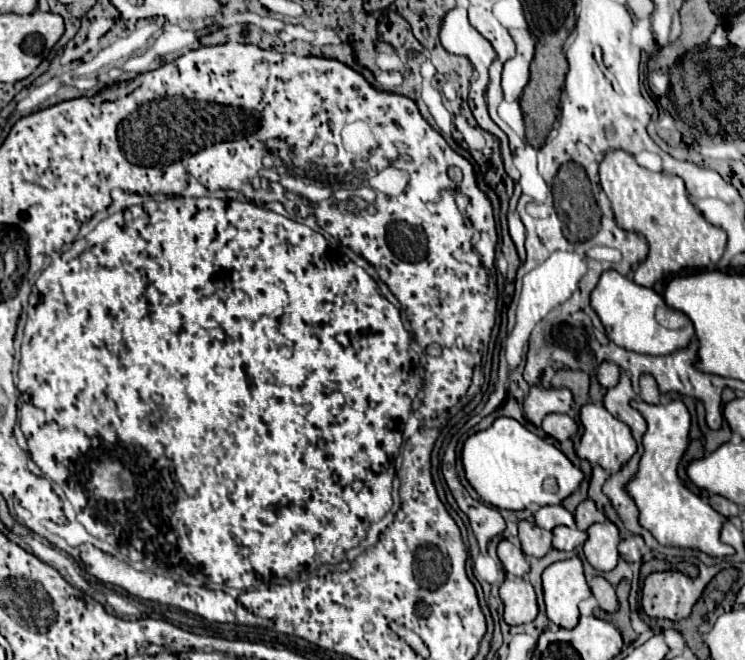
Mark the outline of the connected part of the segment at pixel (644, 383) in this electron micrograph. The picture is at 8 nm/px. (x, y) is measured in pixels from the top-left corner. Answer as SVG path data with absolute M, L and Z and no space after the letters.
M642 375L640 377L640 399L646 403L658 403L660 393L658 393L658 385L654 381L652 375Z

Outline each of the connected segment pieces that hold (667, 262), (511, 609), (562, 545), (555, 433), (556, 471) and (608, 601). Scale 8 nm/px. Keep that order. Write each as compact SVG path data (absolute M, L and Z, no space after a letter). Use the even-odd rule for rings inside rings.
M622 149L608 151L600 163L600 185L608 195L616 225L642 233L650 253L636 267L634 283L652 287L668 273L678 273L690 267L714 269L726 249L726 231L706 221L706 217L690 203L684 181L676 175L652 173L640 167L634 157Z
M506 579L500 587L500 599L504 603L504 621L508 625L524 625L538 615L536 593L528 581Z
M556 527L554 531L554 539L552 539L552 547L558 551L574 551L576 547L584 545L584 541L588 539L588 535L584 531L578 529L570 529L570 527Z
M550 413L544 417L542 421L542 429L546 435L554 437L556 441L566 441L576 433L576 423L570 415L562 415L562 413Z
M498 417L488 429L468 437L462 449L462 463L474 491L498 509L506 509L506 467L510 467L510 511L526 509L530 505L560 505L584 477L560 449L546 443L536 433L530 433L510 417ZM548 477L556 479L558 491L552 493L542 489L542 483Z
M594 577L590 581L590 589L592 589L592 595L596 597L600 609L612 613L618 609L618 599L616 599L616 593L614 593L614 587L604 579L604 577Z

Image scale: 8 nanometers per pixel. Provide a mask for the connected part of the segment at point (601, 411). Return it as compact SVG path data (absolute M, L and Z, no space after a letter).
M586 403L580 409L580 421L584 425L584 435L580 439L580 445L576 449L576 455L580 459L586 459L590 463L600 465L602 469L606 469L608 473L616 473L620 471L630 457L636 453L636 441L630 435L630 427L624 425L622 421L610 417L610 413L606 413L606 409L602 405L592 405Z

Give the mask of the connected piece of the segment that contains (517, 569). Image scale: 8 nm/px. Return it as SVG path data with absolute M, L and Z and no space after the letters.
M502 539L502 541L498 543L498 557L500 557L500 561L502 561L506 573L510 573L510 575L514 575L514 577L522 577L522 575L526 575L528 569L530 569L528 559L526 559L526 555L522 553L522 549L520 549L520 547L514 547L514 545L512 545L510 541L506 541L506 539Z

